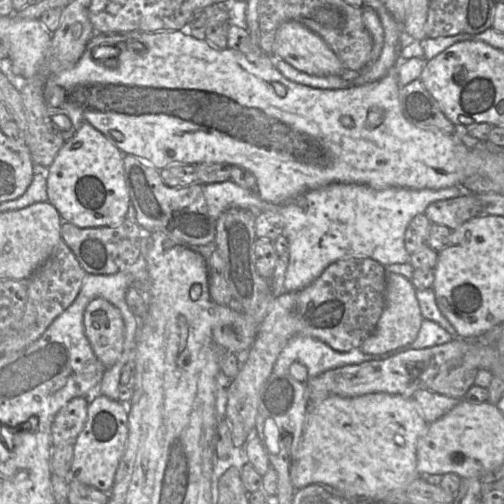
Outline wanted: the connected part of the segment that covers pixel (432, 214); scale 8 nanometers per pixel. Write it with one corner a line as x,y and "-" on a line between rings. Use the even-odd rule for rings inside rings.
472,194
435,201
426,208
425,215
432,223
455,230
466,221
483,215
483,209
476,194

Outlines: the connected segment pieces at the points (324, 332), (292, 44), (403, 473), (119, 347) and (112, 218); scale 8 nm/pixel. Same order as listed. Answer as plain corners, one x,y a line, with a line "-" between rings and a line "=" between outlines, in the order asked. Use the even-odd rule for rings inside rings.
343,258
329,265
307,287
284,292
274,298
267,316
258,328
246,362
231,380
227,391
224,417
231,428
233,447
246,449
246,443
255,436
261,390
273,373
278,356
288,341
295,335
304,334
327,343
337,351
347,352
359,348
373,333
383,313
386,277
385,266
372,258
=
286,21
276,31
272,54
313,76
342,76
346,70
325,41
297,21
=
398,394
330,395
319,403
308,403
291,481
296,490
321,484
343,499
374,501
379,493
400,489
420,476
417,444
429,424
413,398
=
94,298
85,308
83,325
95,356
106,369
112,367
123,352
125,340
119,309
104,298
=
85,122
76,134
61,147
52,164
46,170
47,196
63,221
80,228
115,227
126,219
130,202
124,175
124,154
100,131

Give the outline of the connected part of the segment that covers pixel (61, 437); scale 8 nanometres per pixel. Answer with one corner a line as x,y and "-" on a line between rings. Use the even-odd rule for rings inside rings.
74,397
55,415
51,424
53,445
74,442
87,418
88,401
85,397

